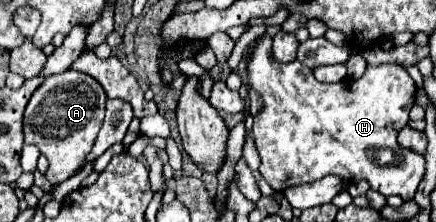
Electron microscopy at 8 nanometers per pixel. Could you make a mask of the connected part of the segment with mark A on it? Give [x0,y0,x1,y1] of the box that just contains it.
[24,69,106,185]

